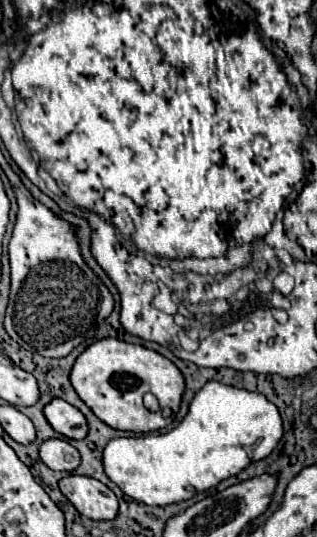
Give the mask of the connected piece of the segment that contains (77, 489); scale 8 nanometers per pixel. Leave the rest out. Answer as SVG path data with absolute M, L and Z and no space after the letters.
M67 475L61 479L59 487L81 515L93 521L111 521L117 517L119 501L101 481L85 475Z

